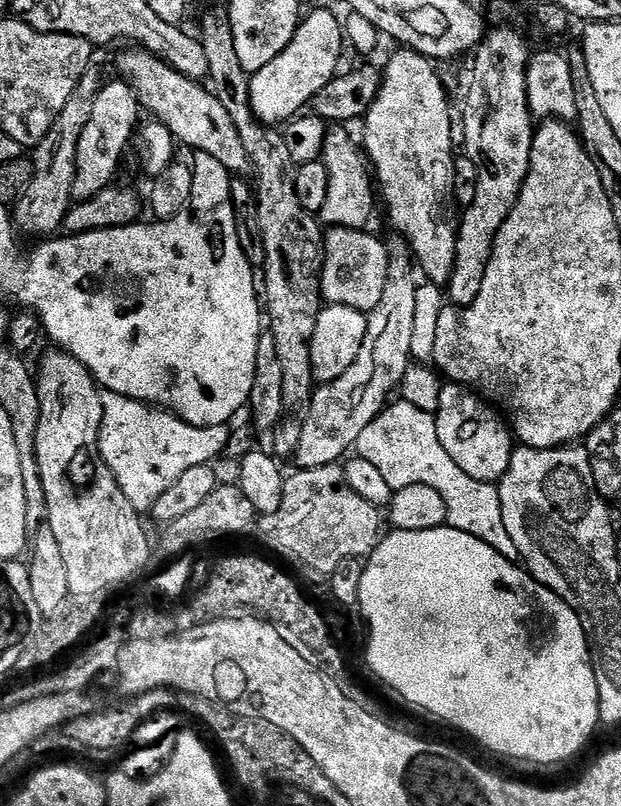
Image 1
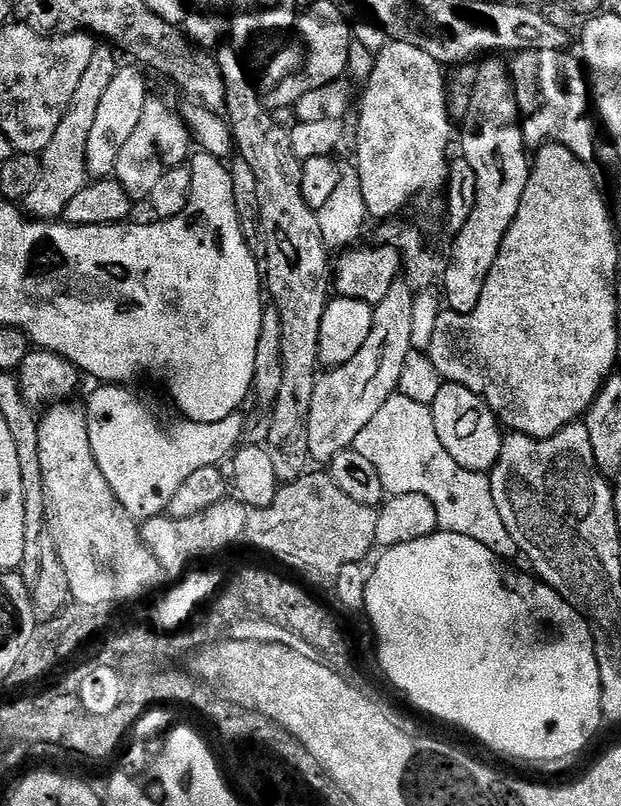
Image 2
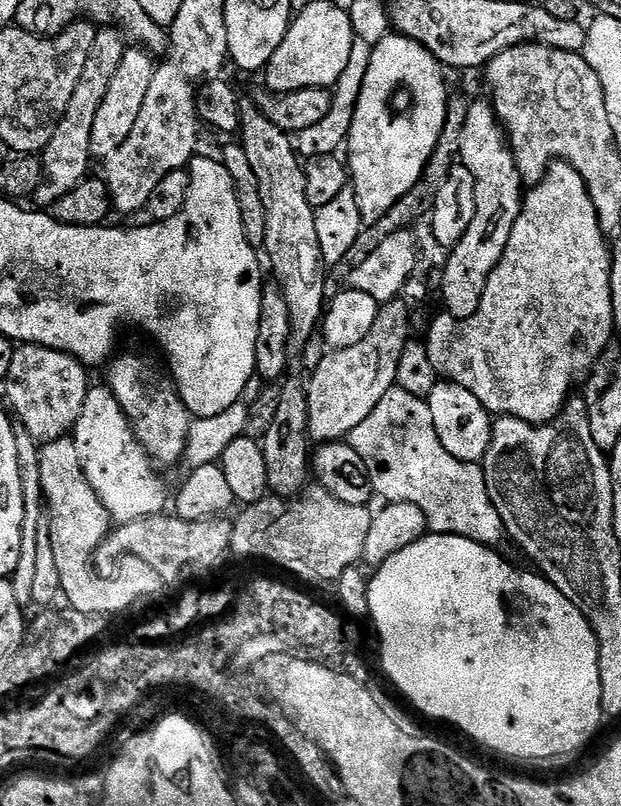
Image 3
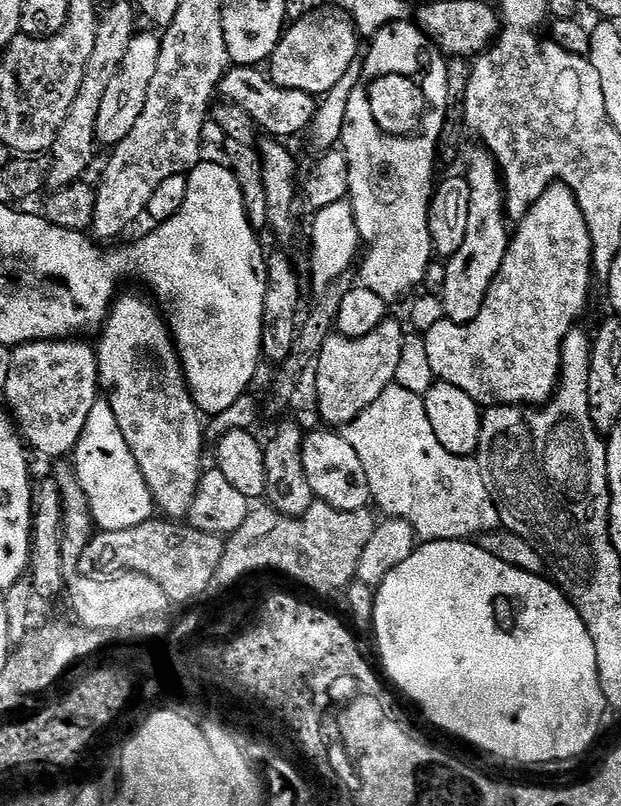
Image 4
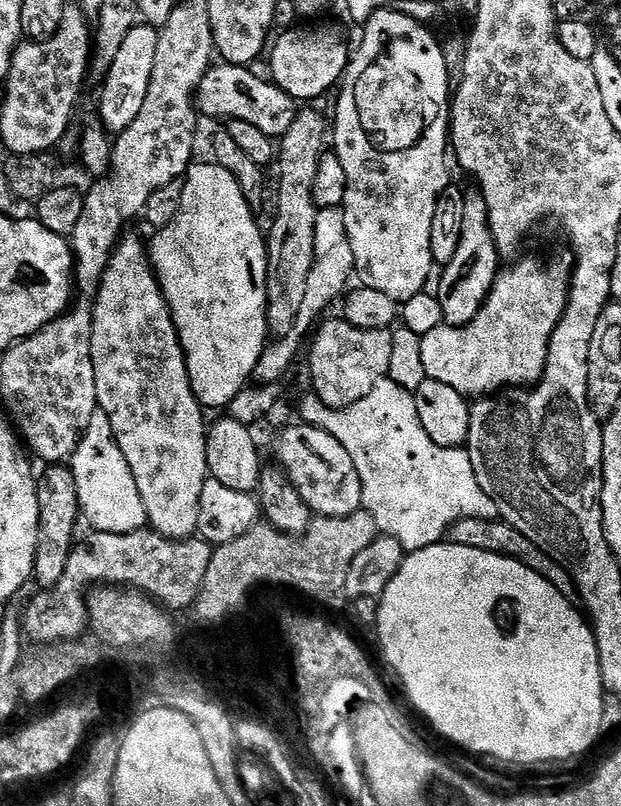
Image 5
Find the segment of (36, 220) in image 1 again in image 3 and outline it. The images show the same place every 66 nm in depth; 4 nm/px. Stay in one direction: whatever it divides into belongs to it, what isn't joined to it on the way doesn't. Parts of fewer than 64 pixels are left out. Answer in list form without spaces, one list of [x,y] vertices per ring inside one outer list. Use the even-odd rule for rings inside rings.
[[[104,26],[94,38],[94,46],[90,46],[90,54],[86,58],[86,67],[78,77],[78,86],[74,86],[74,95],[70,98],[70,106],[66,106],[66,114],[58,122],[54,130],[54,138],[50,138],[42,153],[44,177],[38,186],[34,200],[44,210],[62,198],[62,194],[70,194],[74,186],[89,179],[88,167],[94,163],[90,150],[90,134],[94,131],[94,118],[98,114],[98,106],[106,99],[106,90],[110,90],[110,82],[114,74],[118,74],[118,62],[122,62],[126,51],[124,33],[118,28]]]

